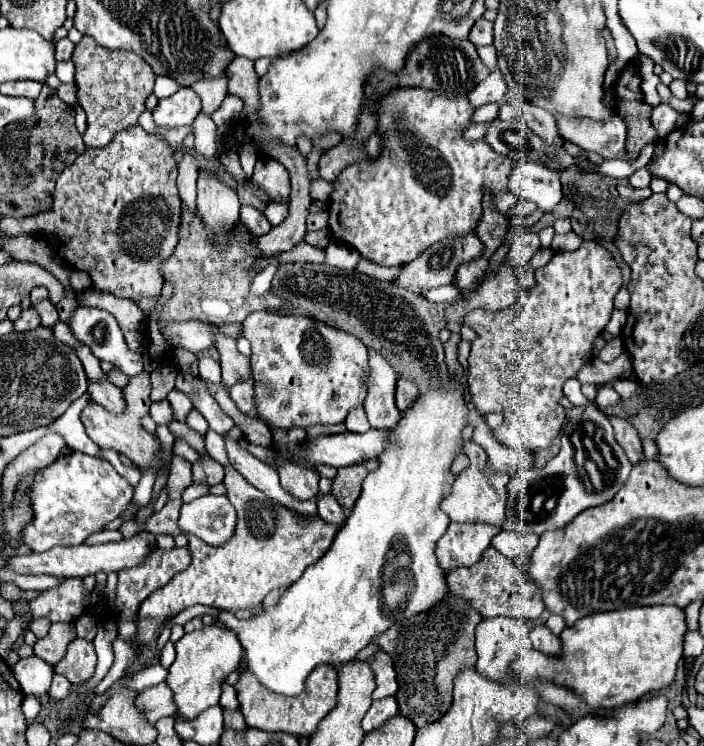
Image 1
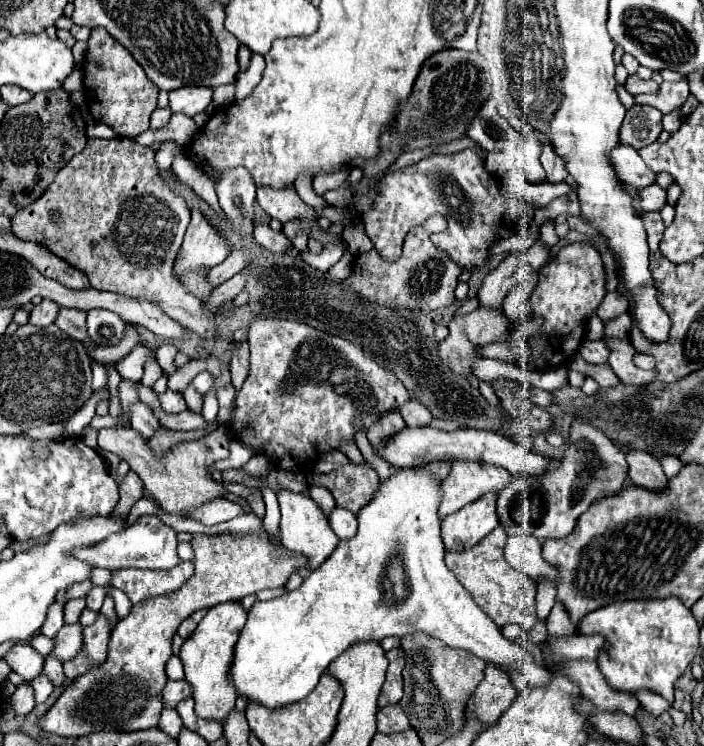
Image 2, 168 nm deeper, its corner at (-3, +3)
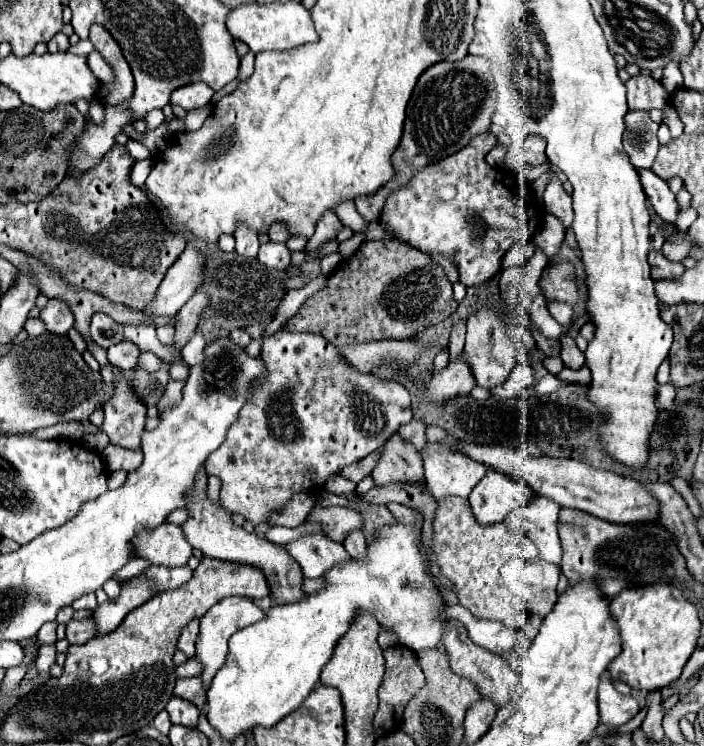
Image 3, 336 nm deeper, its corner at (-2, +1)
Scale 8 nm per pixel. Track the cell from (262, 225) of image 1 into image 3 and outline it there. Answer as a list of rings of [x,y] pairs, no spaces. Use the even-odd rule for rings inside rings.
[[[266,242],[260,246],[258,252],[258,260],[274,270],[288,270],[292,266],[290,260],[290,252],[286,248],[286,244],[274,244],[274,242]]]

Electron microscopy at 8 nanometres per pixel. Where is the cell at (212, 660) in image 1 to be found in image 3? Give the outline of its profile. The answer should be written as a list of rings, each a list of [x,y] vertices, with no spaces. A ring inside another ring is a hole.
[[[232,596],[232,598],[224,598],[220,600],[214,608],[210,608],[206,612],[206,616],[200,620],[200,636],[198,636],[198,644],[196,644],[196,658],[204,664],[202,670],[202,680],[208,688],[210,680],[214,678],[214,674],[218,672],[218,668],[224,666],[226,662],[226,654],[228,654],[228,638],[240,630],[246,628],[250,624],[256,624],[260,620],[266,618],[266,612],[260,610],[252,600],[248,598],[240,598],[240,596]]]

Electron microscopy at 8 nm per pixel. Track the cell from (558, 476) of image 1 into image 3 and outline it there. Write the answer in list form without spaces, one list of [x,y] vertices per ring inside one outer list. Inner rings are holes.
[[[536,496],[528,506],[510,512],[510,516],[506,518],[512,530],[526,534],[538,546],[538,556],[542,560],[556,566],[562,558],[558,538],[558,512],[560,506],[554,500]]]

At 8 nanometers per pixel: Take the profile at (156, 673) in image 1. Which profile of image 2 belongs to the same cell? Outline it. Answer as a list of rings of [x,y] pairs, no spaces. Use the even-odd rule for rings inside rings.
[[[171,656],[169,662],[165,664],[165,674],[169,680],[183,680],[183,664],[179,656]]]

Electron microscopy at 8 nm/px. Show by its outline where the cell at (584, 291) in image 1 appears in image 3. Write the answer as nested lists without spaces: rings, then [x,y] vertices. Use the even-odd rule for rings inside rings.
[[[562,262],[558,266],[550,264],[540,278],[540,288],[544,296],[556,298],[574,306],[578,300],[578,288],[576,288],[572,272],[574,272],[574,266],[570,262]]]

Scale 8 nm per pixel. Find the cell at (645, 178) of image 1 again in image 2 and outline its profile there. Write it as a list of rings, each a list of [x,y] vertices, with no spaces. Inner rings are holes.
[[[533,130],[533,134],[541,142],[541,164],[547,172],[547,182],[563,182],[569,176],[565,160],[555,152],[555,146],[551,146],[551,140],[545,134],[539,130]]]

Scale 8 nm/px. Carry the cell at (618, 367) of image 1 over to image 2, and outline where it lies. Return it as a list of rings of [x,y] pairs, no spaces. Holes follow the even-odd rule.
[[[637,352],[635,356],[633,356],[633,364],[645,370],[654,370],[655,368],[654,358],[648,354],[639,353],[639,352]]]

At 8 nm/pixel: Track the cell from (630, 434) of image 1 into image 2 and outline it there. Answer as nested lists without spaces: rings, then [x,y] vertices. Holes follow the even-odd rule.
[[[629,450],[627,452],[627,464],[629,464],[629,480],[633,484],[639,484],[643,488],[659,488],[663,482],[667,482],[667,476],[661,470],[659,460],[643,450]]]

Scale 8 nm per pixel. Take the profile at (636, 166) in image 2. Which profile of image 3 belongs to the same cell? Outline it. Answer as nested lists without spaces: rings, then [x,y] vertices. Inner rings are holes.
[[[640,170],[640,180],[644,186],[644,192],[652,204],[652,208],[656,210],[656,214],[662,218],[662,222],[666,226],[672,226],[678,230],[678,202],[676,202],[676,194],[668,188],[668,184],[654,176],[652,170]]]

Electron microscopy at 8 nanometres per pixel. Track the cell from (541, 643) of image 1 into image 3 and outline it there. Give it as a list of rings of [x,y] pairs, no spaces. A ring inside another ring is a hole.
[[[608,678],[600,682],[598,708],[600,708],[600,720],[610,726],[622,726],[640,712],[638,702],[632,696],[620,694]]]

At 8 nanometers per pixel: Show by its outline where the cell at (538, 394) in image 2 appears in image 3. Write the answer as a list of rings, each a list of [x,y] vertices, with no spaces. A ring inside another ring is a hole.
[[[482,308],[472,318],[468,318],[464,360],[470,366],[470,372],[474,376],[476,386],[494,388],[494,386],[504,384],[504,380],[508,378],[510,370],[516,364],[516,358],[514,358],[514,344],[512,344],[510,336],[506,334],[506,328],[504,328],[504,322],[502,322],[498,310]]]

